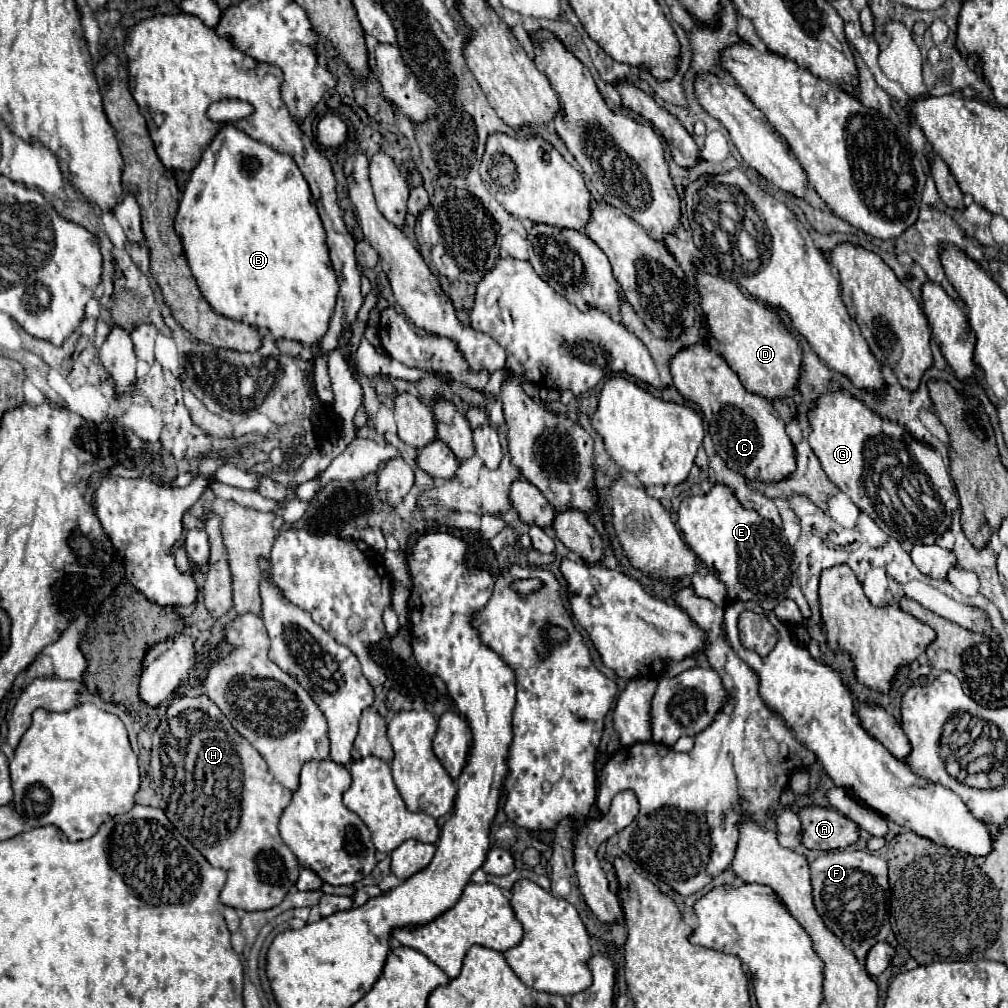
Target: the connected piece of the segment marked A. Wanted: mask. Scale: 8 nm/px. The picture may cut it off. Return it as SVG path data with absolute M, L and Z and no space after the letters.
M809 806L799 812L803 846L811 850L839 850L859 840L859 826L835 808Z

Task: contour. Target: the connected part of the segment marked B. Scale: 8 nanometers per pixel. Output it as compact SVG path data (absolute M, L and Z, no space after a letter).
M231 124L223 126L219 130L219 134L213 138L213 142L209 144L209 148L203 152L195 170L191 172L191 178L189 178L189 182L183 190L181 202L179 202L179 212L175 218L175 230L181 236L183 250L185 250L187 262L191 266L191 272L197 280L197 286L217 314L227 316L227 318L237 320L237 322L245 322L245 324L255 326L255 328L267 328L275 338L297 340L303 346L315 346L325 336L325 332L329 328L329 320L331 320L333 310L335 310L339 282L337 282L337 274L335 274L331 260L329 260L329 248L325 244L325 230L323 230L321 218L317 214L317 206L313 202L313 196L309 192L309 184L289 154L275 152L273 148L249 138L245 132L237 130Z

